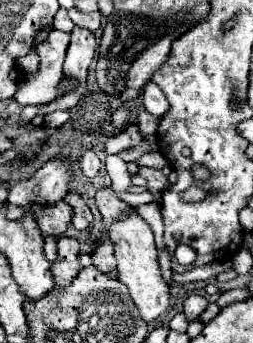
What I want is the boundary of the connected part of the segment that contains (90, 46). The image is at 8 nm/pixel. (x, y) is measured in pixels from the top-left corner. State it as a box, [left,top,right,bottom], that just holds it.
[19,27,95,125]

